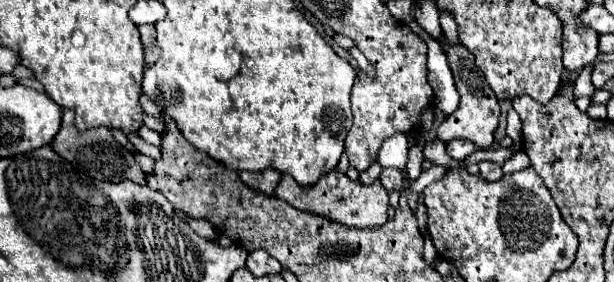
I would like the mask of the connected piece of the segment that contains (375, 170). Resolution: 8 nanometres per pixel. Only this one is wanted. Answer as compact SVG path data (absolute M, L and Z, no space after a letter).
M378 162L373 163L366 173L360 173L360 183L368 183L368 185L372 185L376 179L380 179L381 171L381 165Z

